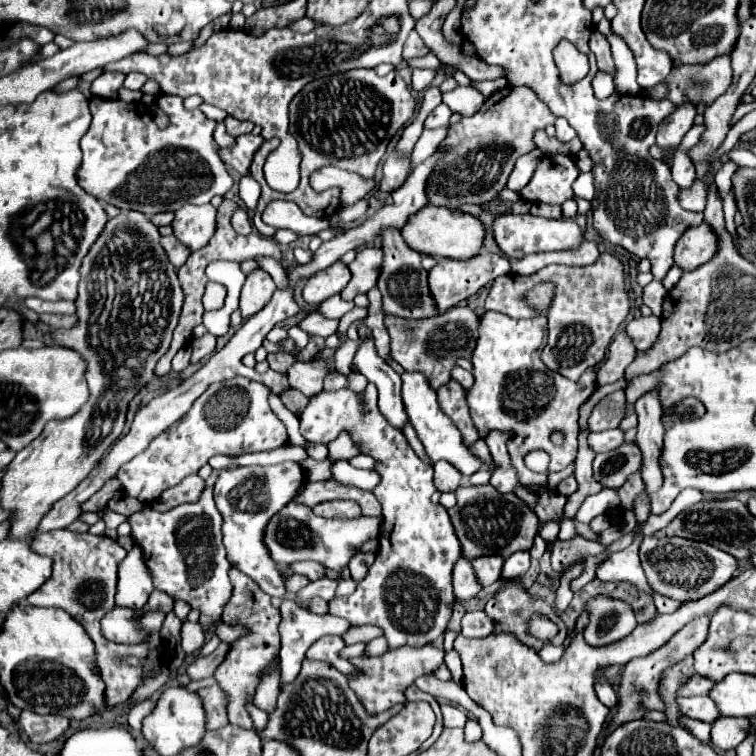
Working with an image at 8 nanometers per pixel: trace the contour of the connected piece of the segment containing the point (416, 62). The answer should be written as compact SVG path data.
M431 52L420 58L409 59L407 63L412 68L437 69L441 66L439 59Z

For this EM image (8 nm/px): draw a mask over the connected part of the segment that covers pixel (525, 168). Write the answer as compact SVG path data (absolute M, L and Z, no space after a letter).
M533 149L531 153L519 157L517 163L515 163L513 173L509 175L507 189L521 191L531 181L531 177L533 177L533 173L535 173L535 169L537 169L537 165L539 165L541 159L543 159L543 153L539 149Z

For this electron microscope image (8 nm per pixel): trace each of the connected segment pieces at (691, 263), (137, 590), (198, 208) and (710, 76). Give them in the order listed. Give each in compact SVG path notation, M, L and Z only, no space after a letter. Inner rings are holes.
M709 225L687 229L675 245L673 265L681 271L693 271L709 261L717 251L717 237Z
M135 545L121 563L115 605L139 611L145 607L151 589L153 583L145 571L145 561L141 561L141 549Z
M211 203L183 205L179 211L175 211L171 225L175 237L191 251L197 251L201 245L207 245L217 229L217 209Z
M717 57L709 65L678 65L672 68L665 79L667 93L663 99L675 103L691 101L693 105L711 105L719 95L723 95L733 77L731 57Z

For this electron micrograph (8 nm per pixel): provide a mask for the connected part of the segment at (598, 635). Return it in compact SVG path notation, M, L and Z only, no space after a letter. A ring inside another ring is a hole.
M597 595L587 601L585 611L589 613L585 641L591 647L603 647L621 641L637 627L635 611L619 599Z

